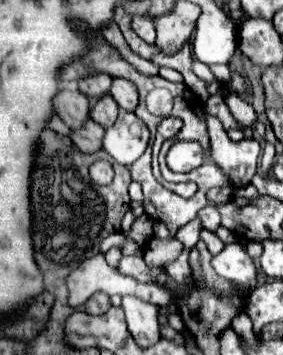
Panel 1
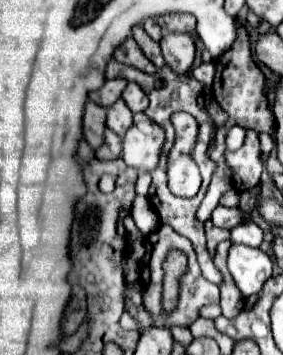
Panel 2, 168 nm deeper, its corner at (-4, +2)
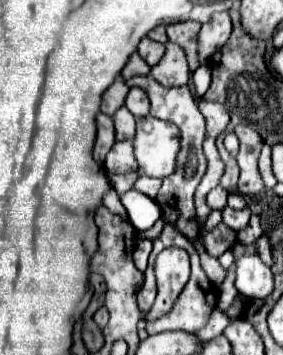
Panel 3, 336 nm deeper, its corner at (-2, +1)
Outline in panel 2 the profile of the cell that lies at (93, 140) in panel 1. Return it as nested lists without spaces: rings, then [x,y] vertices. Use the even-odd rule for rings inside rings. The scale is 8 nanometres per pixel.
[[[106,129],[106,141],[104,141],[104,145],[96,151],[96,159],[100,159],[100,161],[110,161],[110,159],[118,159],[120,155],[122,155],[122,139],[120,139],[114,131]]]

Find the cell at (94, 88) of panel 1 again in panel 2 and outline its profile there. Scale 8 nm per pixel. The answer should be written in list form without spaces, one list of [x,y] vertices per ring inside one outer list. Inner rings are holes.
[[[124,79],[106,81],[106,85],[100,91],[92,91],[90,93],[90,101],[98,103],[102,107],[110,107],[122,97],[122,91],[126,89],[126,85],[128,85],[128,81],[124,81]]]

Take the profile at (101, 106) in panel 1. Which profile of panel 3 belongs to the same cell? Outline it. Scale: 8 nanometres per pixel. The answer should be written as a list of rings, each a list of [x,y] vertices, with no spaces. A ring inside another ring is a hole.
[[[122,106],[122,110],[118,110],[112,120],[114,120],[114,130],[116,130],[116,140],[132,140],[134,138],[136,118],[132,116],[132,112],[126,106]]]

